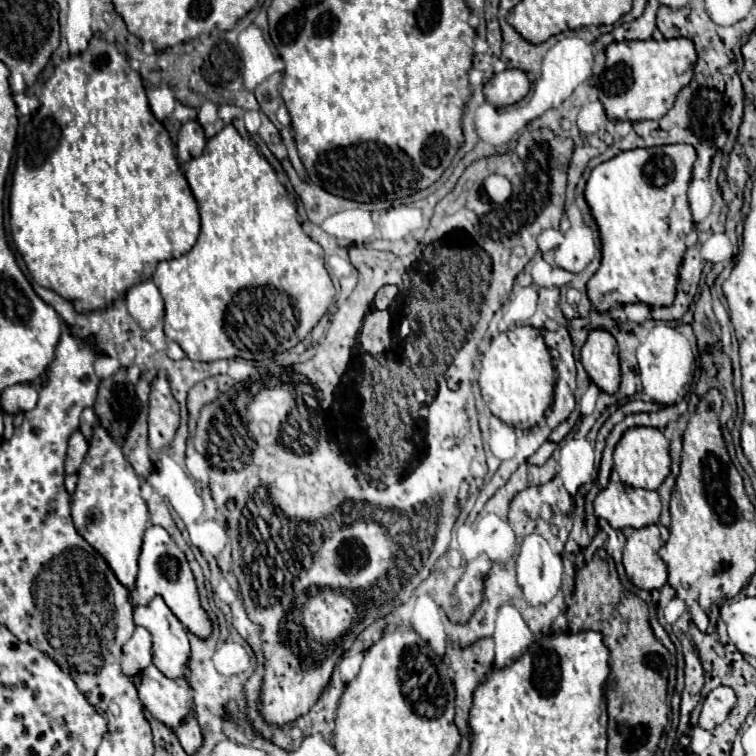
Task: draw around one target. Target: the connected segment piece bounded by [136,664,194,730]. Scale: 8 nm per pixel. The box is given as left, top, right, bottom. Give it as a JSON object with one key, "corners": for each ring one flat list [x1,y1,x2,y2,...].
{"corners":[[154,664,140,674,136,690,146,710,172,730,176,730,192,712,194,702,190,686,166,678]]}

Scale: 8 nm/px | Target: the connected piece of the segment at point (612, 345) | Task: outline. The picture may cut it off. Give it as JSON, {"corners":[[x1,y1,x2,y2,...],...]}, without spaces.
{"corners":[[592,330,582,346,580,362,590,380,606,394,616,394,620,386,618,344,606,330]]}

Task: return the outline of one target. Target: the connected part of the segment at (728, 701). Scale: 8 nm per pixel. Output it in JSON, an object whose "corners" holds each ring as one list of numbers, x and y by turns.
{"corners":[[730,686,714,688,702,704,698,726,704,730,712,730,718,724,722,724,726,720,726,716,730,714,734,702,736,702,736,696,734,696,734,690]]}

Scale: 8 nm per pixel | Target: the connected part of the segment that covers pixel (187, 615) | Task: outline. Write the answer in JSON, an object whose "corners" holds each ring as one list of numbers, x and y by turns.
{"corners":[[148,526,144,532,144,542,142,542,142,552,138,558,138,576,134,584,134,602,136,604,148,604,154,596,162,596,168,608,174,612,174,616,200,638,210,636,212,622,208,620,206,612,200,608,198,592,196,592,196,582,192,576,192,570,186,562,184,552,174,544,170,534,162,526]]}

